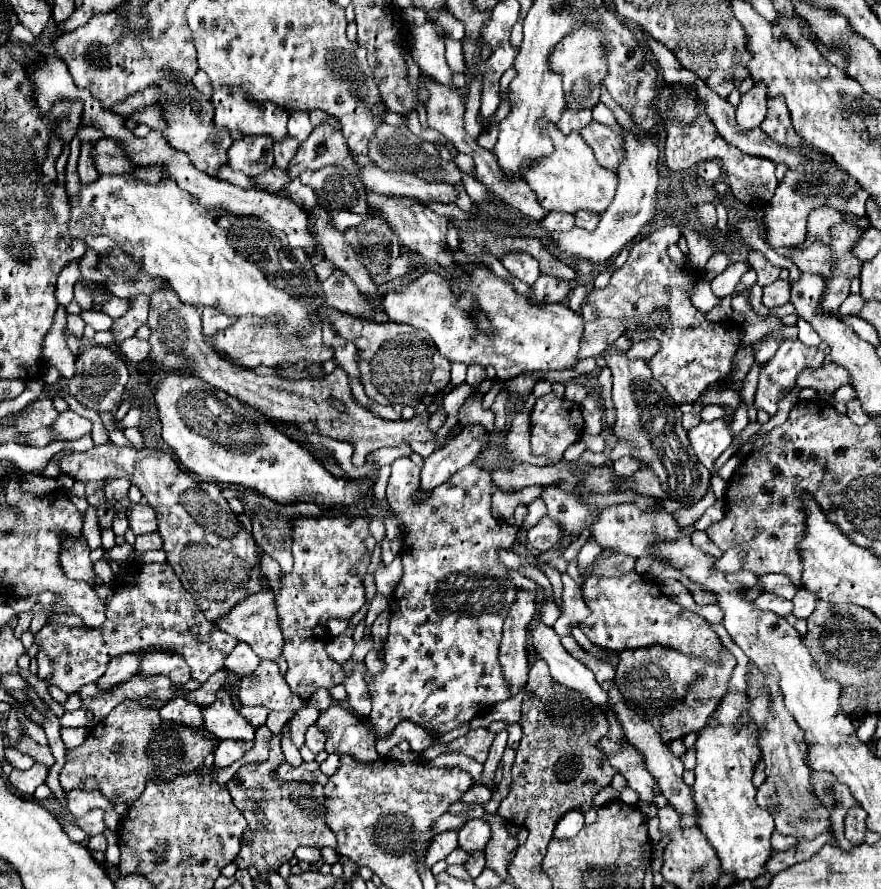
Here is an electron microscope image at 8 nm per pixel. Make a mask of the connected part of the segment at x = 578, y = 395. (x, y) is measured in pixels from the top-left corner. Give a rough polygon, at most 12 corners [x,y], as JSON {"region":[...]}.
{"region":[[565,382],[565,398],[579,404],[587,394],[581,384]]}

